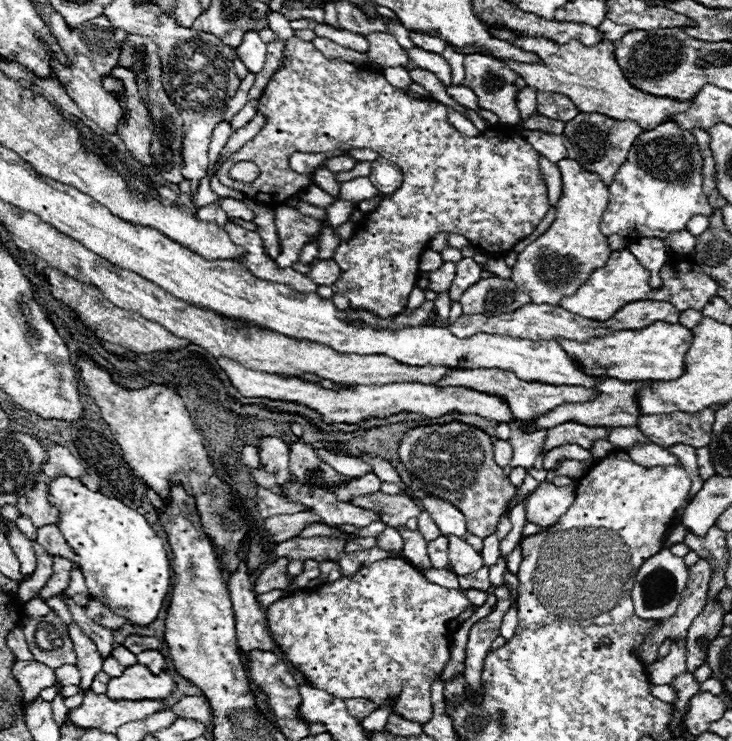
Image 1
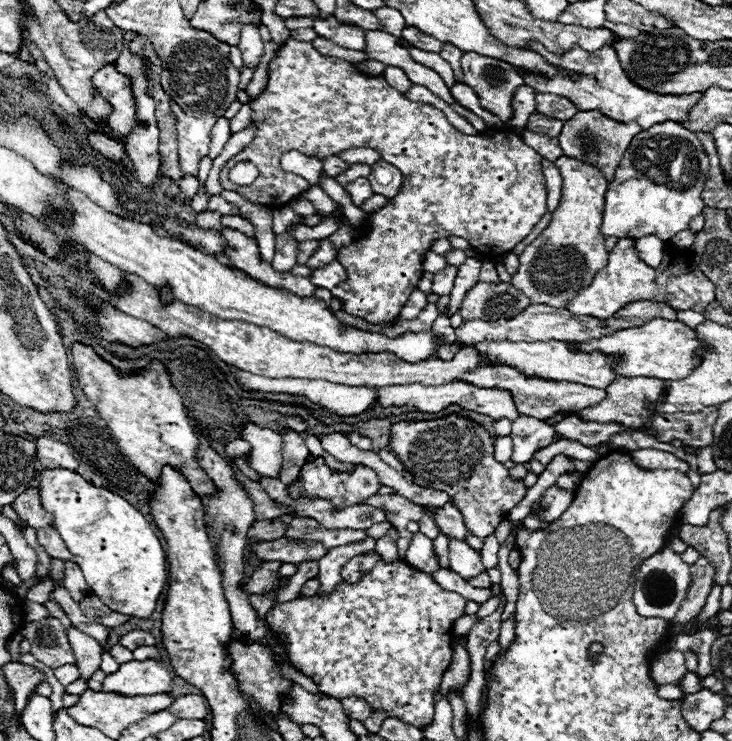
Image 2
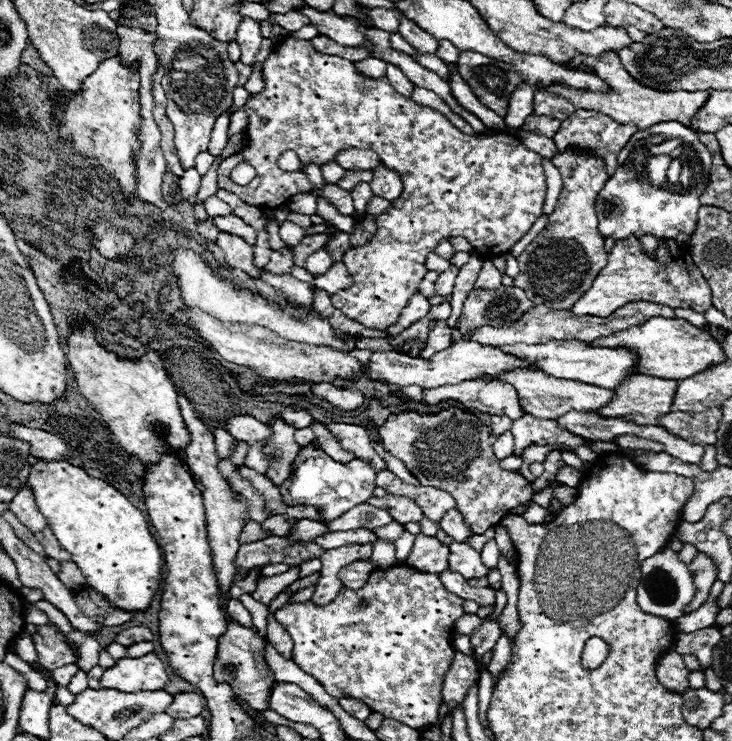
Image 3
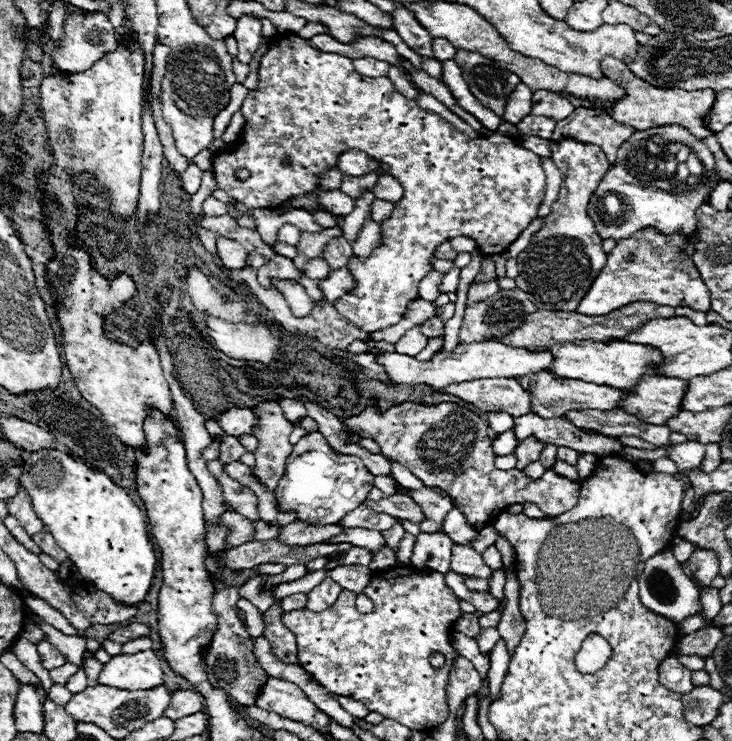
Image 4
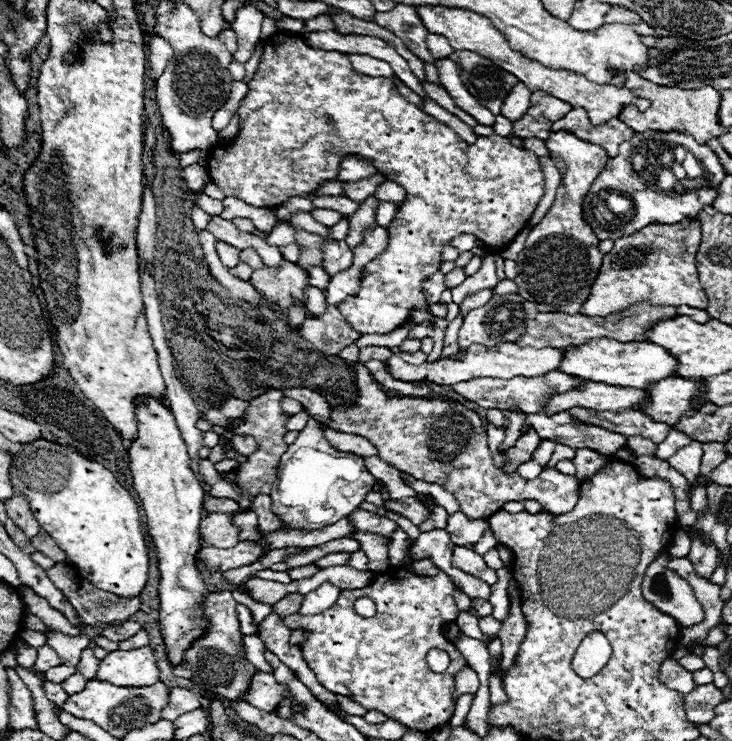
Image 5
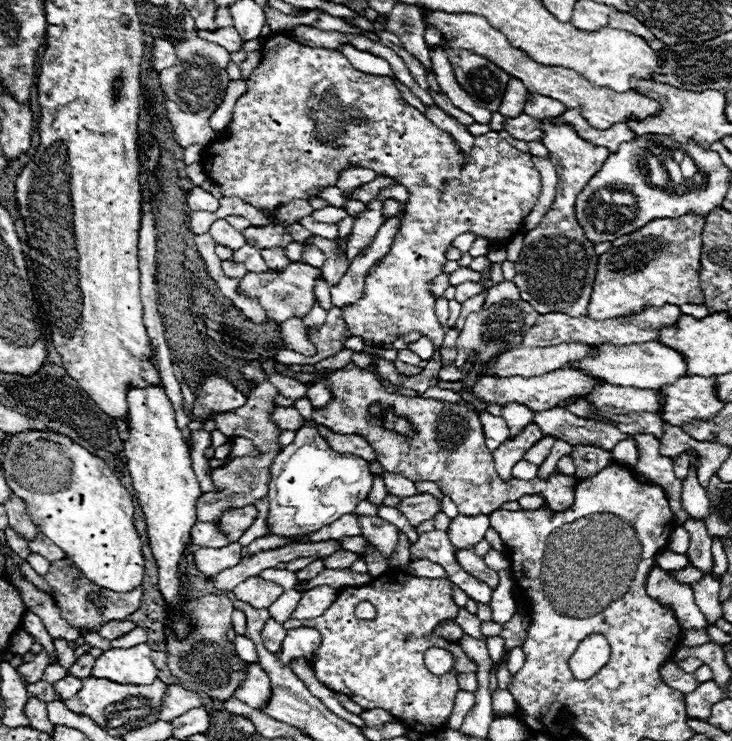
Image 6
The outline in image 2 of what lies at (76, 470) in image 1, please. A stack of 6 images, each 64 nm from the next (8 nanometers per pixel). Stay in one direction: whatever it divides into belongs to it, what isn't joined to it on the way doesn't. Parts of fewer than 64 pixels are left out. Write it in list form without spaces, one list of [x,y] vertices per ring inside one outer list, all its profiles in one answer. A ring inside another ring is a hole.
[[[22,434],[22,438],[30,438],[36,442],[36,460],[40,462],[40,468],[52,468],[52,466],[64,466],[68,470],[78,468],[78,460],[70,454],[70,448],[64,442],[52,436],[34,438],[30,434]]]

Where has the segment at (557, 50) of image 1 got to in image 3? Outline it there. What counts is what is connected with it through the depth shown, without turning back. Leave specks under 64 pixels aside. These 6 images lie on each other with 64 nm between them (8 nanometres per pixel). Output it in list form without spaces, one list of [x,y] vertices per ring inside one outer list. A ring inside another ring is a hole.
[[[576,54],[576,58],[572,58],[570,68],[574,68],[576,64],[588,64],[596,70],[596,74],[600,78],[604,78],[610,84],[610,92],[600,94],[600,92],[582,92],[582,90],[574,90],[570,86],[564,84],[554,84],[550,88],[544,90],[552,90],[552,94],[560,94],[562,98],[568,98],[570,102],[574,102],[576,108],[584,108],[584,110],[598,110],[602,114],[608,114],[612,120],[620,122],[620,124],[634,124],[638,130],[650,128],[654,124],[660,122],[680,122],[684,126],[690,126],[692,116],[706,104],[708,100],[708,90],[706,92],[660,92],[648,86],[642,86],[638,80],[634,80],[622,66],[620,58],[616,54],[604,54],[600,58],[580,58],[580,54]]]

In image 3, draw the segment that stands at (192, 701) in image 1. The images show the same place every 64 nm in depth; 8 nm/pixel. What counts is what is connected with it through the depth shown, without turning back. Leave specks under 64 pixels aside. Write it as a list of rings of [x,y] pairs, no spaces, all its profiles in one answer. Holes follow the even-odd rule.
[[[180,692],[180,694],[174,694],[174,702],[168,706],[166,712],[174,720],[180,720],[180,718],[190,718],[190,716],[202,714],[204,706],[206,706],[204,696],[194,694],[194,692]]]

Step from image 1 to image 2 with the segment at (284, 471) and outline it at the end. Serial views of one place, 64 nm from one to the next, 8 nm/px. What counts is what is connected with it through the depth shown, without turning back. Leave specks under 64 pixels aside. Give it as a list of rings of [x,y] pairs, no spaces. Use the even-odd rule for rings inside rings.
[[[252,422],[240,424],[236,428],[240,432],[240,438],[246,440],[252,446],[250,462],[248,462],[250,468],[256,470],[262,476],[270,476],[270,478],[274,476],[274,478],[278,478],[280,464],[282,464],[278,434],[274,430],[260,428],[260,426],[252,424]]]

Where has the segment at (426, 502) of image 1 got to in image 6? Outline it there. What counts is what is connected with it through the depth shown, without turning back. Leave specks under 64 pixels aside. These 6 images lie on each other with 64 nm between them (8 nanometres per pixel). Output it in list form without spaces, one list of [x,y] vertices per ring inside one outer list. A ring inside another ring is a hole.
[[[458,514],[452,522],[450,522],[450,542],[456,550],[472,550],[474,544],[478,544],[486,530],[490,528],[488,516],[480,514],[480,516],[462,516]]]

